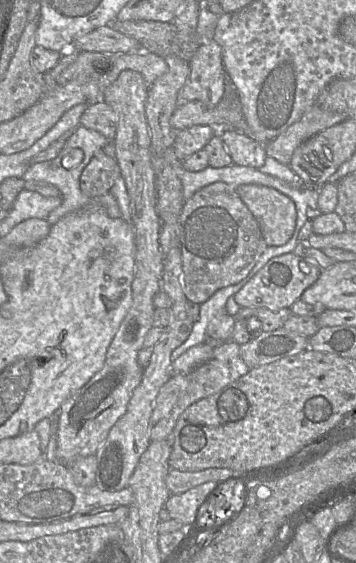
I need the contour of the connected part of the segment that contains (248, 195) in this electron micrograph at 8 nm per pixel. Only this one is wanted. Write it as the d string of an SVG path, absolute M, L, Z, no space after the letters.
M243 184L236 190L258 221L267 246L286 244L296 226L297 212L294 202L274 188L257 184Z

